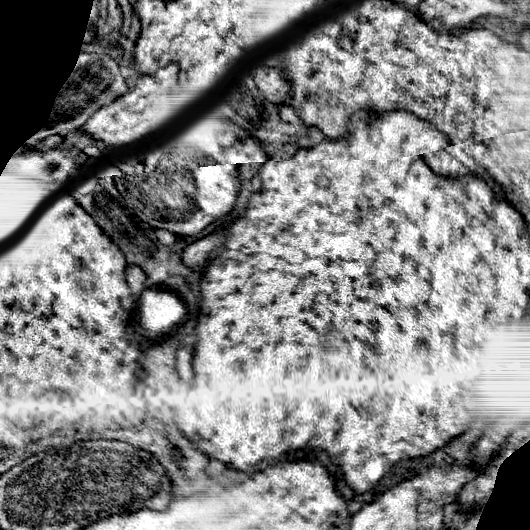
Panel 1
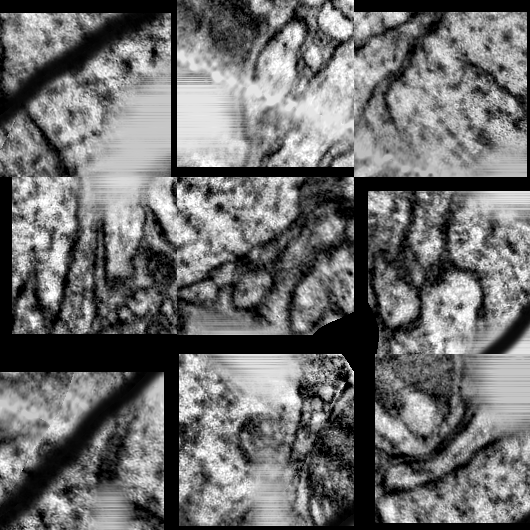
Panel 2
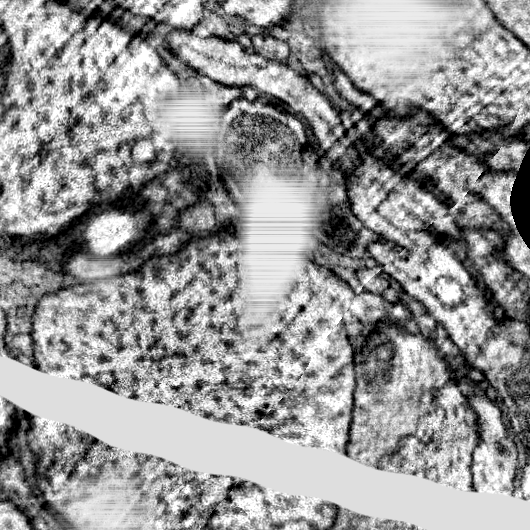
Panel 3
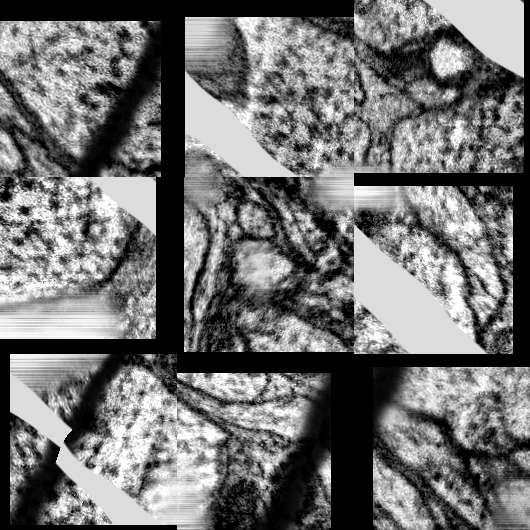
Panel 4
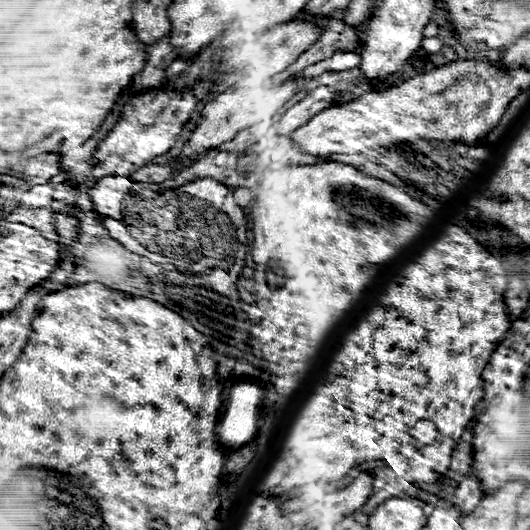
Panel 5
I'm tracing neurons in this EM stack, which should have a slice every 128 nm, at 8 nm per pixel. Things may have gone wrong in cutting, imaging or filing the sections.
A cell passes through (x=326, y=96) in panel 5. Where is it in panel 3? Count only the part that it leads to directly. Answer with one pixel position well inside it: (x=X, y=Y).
(x=385, y=256)

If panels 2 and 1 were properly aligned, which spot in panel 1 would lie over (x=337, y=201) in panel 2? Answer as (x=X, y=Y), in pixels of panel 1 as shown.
(x=409, y=502)

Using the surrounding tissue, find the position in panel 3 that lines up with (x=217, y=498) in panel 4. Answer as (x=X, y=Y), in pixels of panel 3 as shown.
(x=163, y=152)

